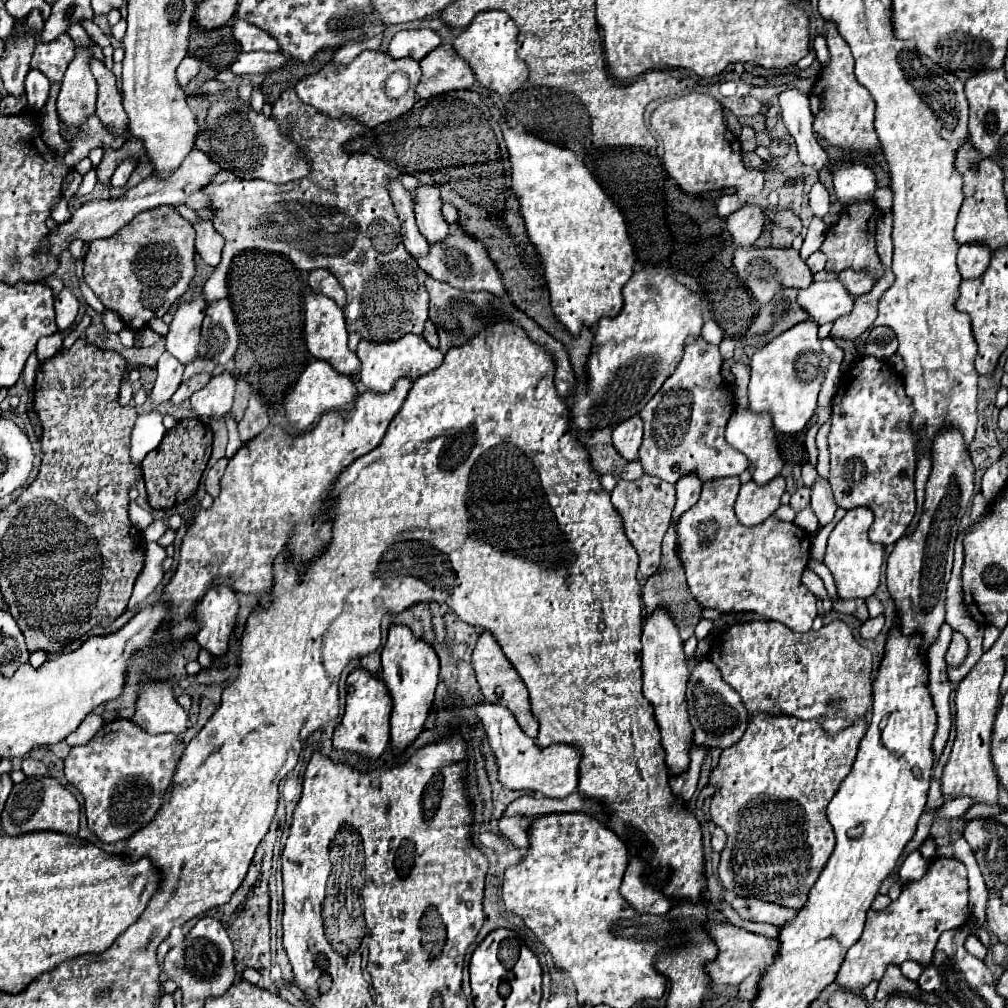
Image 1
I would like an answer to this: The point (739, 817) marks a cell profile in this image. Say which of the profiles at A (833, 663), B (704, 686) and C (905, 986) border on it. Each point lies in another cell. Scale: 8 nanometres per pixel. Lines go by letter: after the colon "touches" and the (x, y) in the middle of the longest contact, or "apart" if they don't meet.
A: touches (809, 719)
B: touches (742, 734)
C: apart

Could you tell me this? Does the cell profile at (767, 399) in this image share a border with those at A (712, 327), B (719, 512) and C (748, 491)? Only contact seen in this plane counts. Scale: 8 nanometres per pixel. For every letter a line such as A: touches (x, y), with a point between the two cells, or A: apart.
A: apart
B: apart
C: apart

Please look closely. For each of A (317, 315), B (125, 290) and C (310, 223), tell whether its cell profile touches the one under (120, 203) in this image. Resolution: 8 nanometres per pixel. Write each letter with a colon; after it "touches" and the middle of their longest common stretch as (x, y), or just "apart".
A: apart
B: touches (130, 220)
C: touches (209, 179)

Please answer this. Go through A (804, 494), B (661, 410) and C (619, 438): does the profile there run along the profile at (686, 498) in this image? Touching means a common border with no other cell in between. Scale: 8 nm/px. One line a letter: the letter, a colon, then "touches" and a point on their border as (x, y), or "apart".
A: apart
B: touches (689, 474)
C: apart

